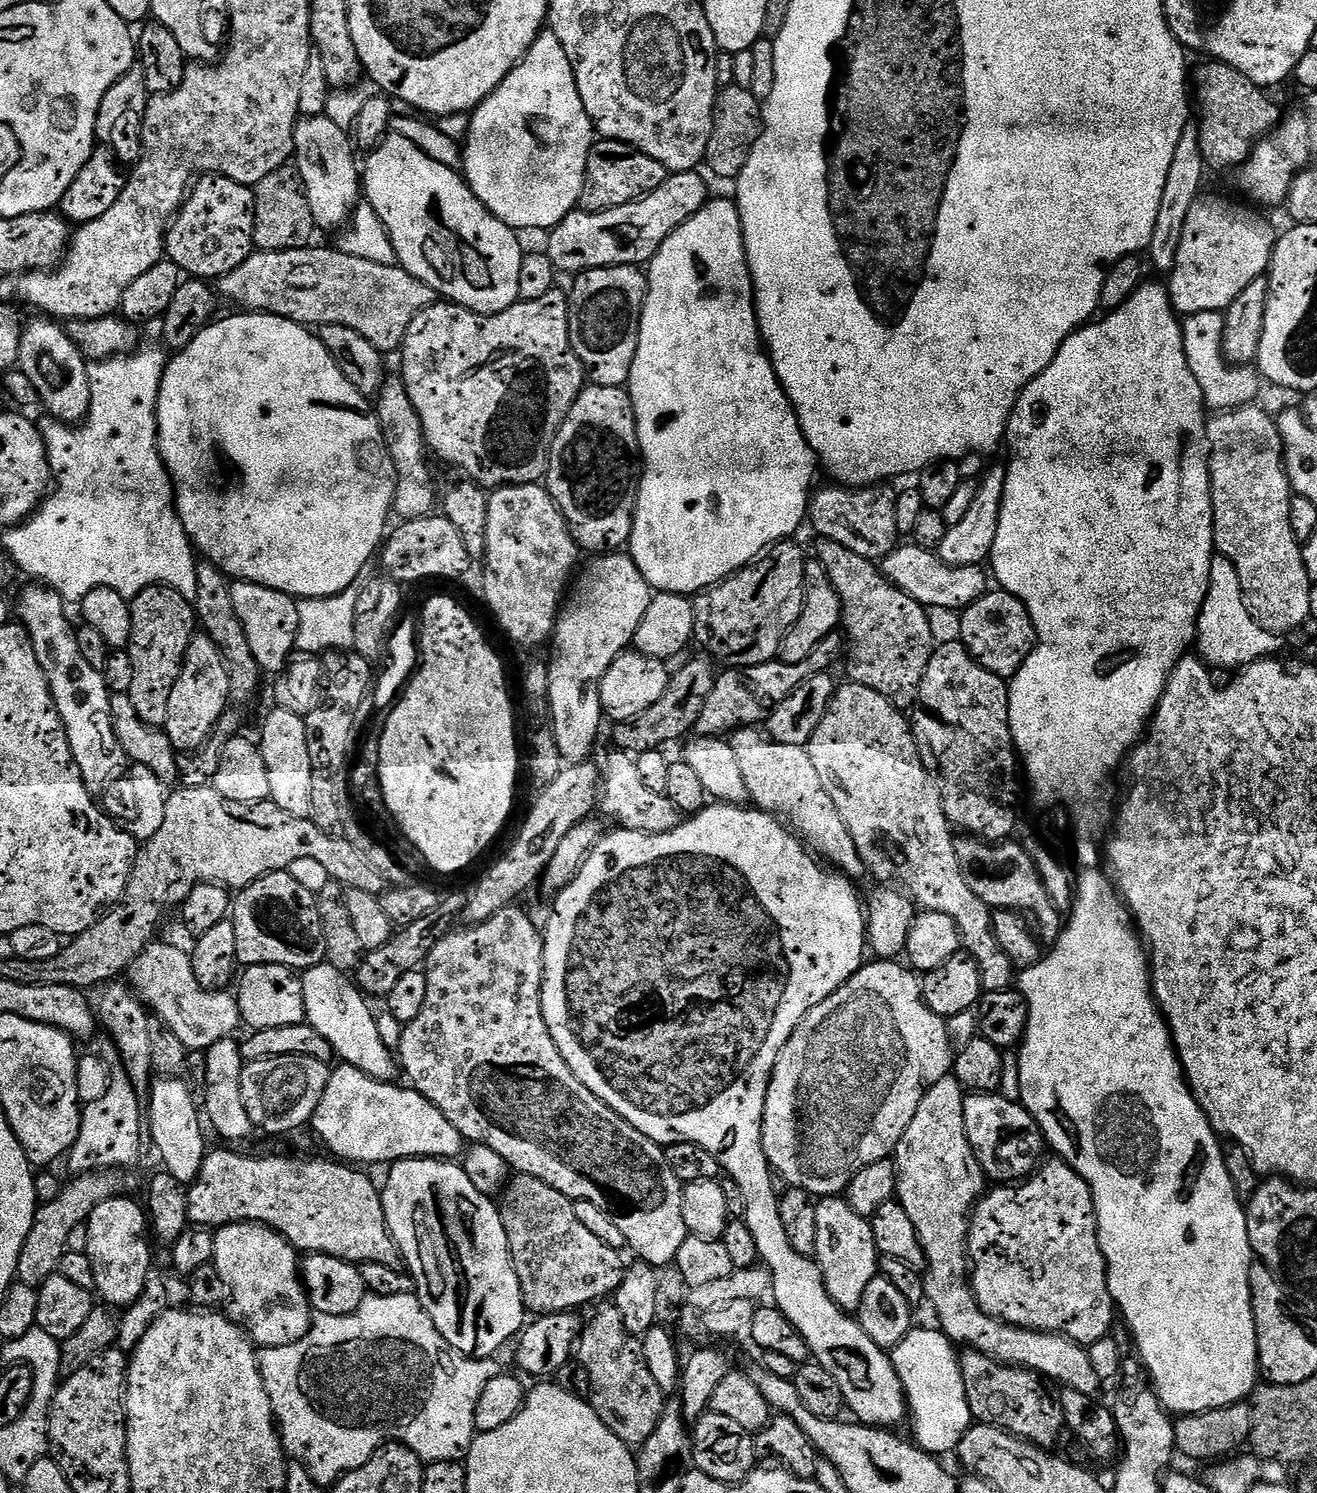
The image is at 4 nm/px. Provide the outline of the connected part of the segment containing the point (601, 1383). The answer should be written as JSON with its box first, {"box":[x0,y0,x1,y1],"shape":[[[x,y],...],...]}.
{"box":[578,1302,666,1446],"shape":[[[604,1302],[596,1309],[592,1321],[583,1325],[578,1341],[578,1359],[586,1366],[592,1383],[590,1403],[598,1418],[622,1443],[639,1446],[654,1434],[654,1426],[658,1426],[666,1407],[666,1394],[654,1382],[650,1366],[646,1366],[641,1337],[626,1330],[615,1303]]]}

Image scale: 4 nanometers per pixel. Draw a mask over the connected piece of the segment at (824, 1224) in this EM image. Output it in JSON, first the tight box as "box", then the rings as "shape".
{"box":[814,1195,878,1313],"shape":[[[843,1195],[819,1197],[814,1215],[818,1225],[818,1246],[814,1259],[822,1270],[826,1290],[843,1312],[855,1313],[866,1286],[870,1286],[878,1274],[878,1253],[869,1217],[854,1214]]]}

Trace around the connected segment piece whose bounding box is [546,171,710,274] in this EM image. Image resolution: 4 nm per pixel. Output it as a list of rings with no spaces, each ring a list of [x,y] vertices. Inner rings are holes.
[[[699,171],[673,172],[654,194],[643,196],[640,200],[614,210],[585,212],[573,210],[561,224],[547,233],[546,251],[557,273],[579,274],[591,268],[609,268],[619,264],[644,266],[652,257],[698,210],[702,210],[710,199],[708,184],[700,177]]]

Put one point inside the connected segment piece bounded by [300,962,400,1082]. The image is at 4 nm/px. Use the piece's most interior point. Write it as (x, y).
(336, 1008)

